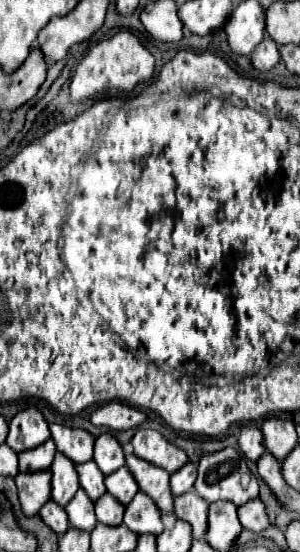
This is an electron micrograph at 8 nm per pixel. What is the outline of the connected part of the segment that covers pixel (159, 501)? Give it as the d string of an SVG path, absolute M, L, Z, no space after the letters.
M127 455L125 465L135 477L139 491L147 493L161 513L173 513L173 495L169 489L169 473L159 471L159 467L139 459L137 455Z

